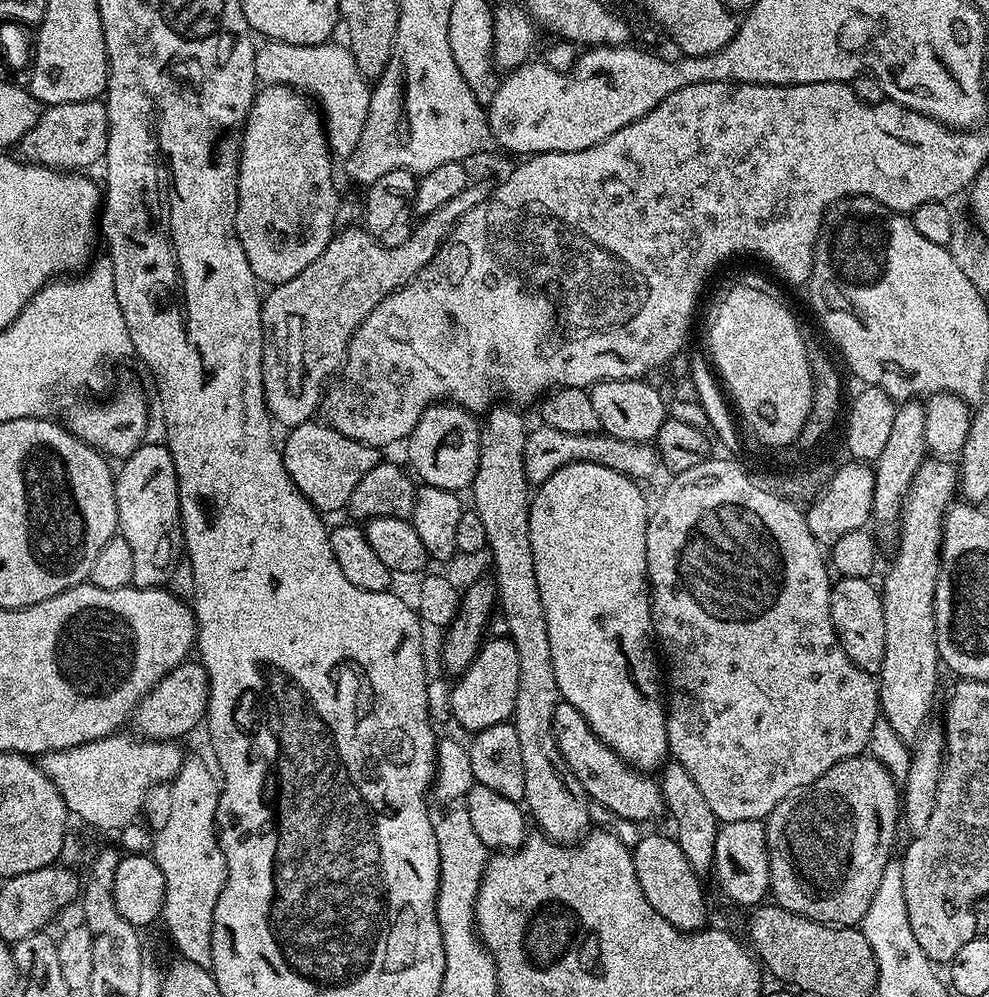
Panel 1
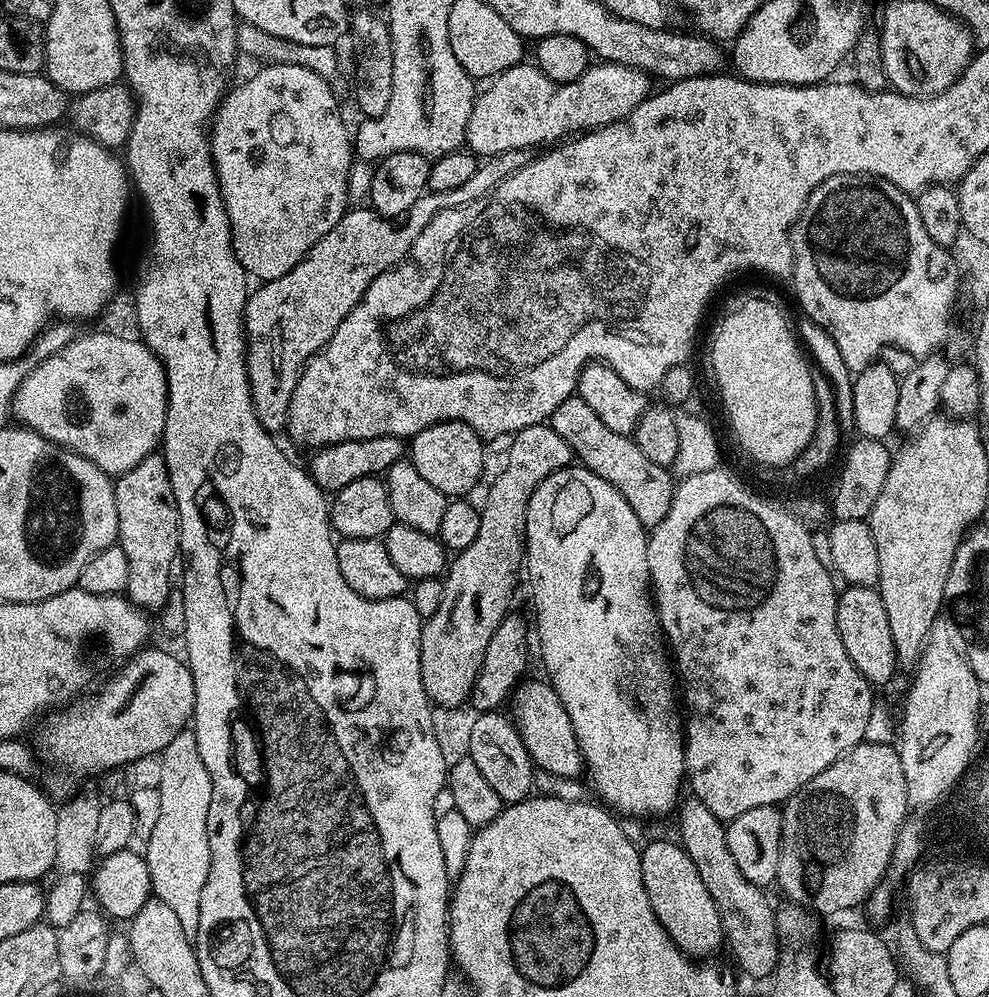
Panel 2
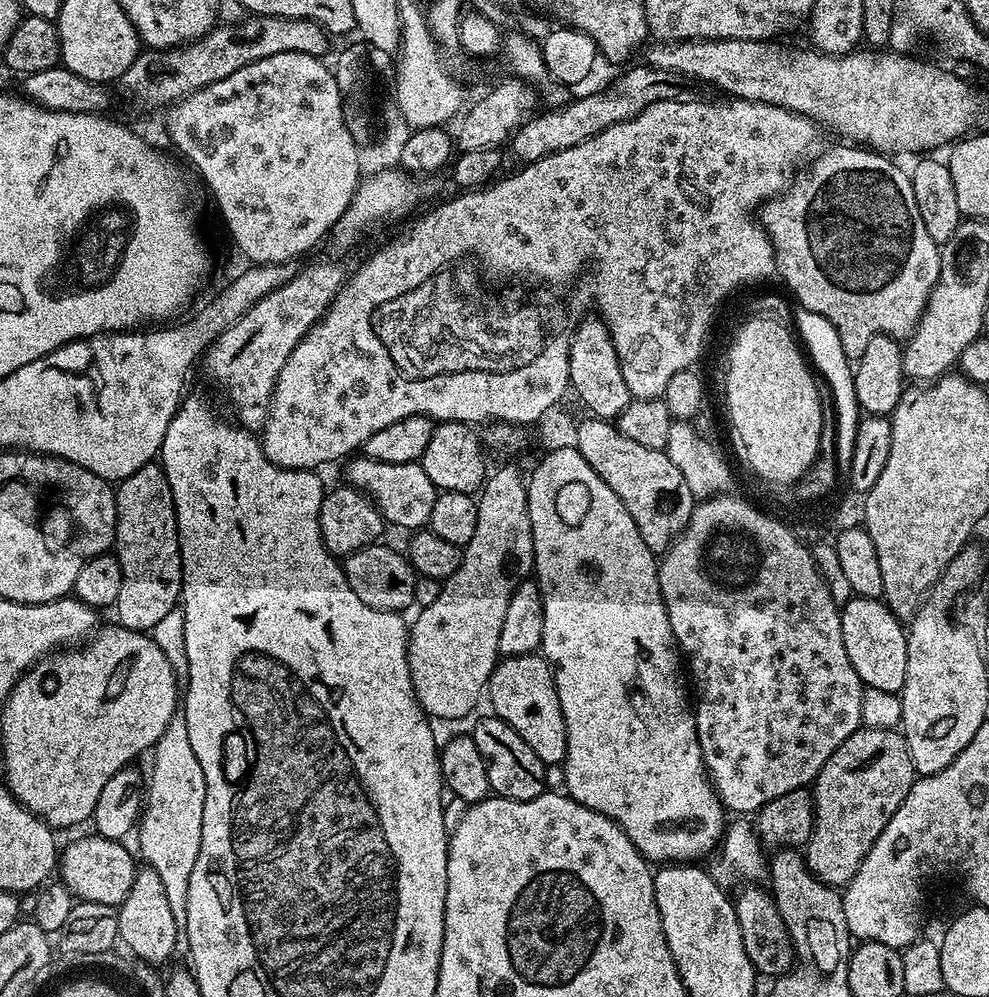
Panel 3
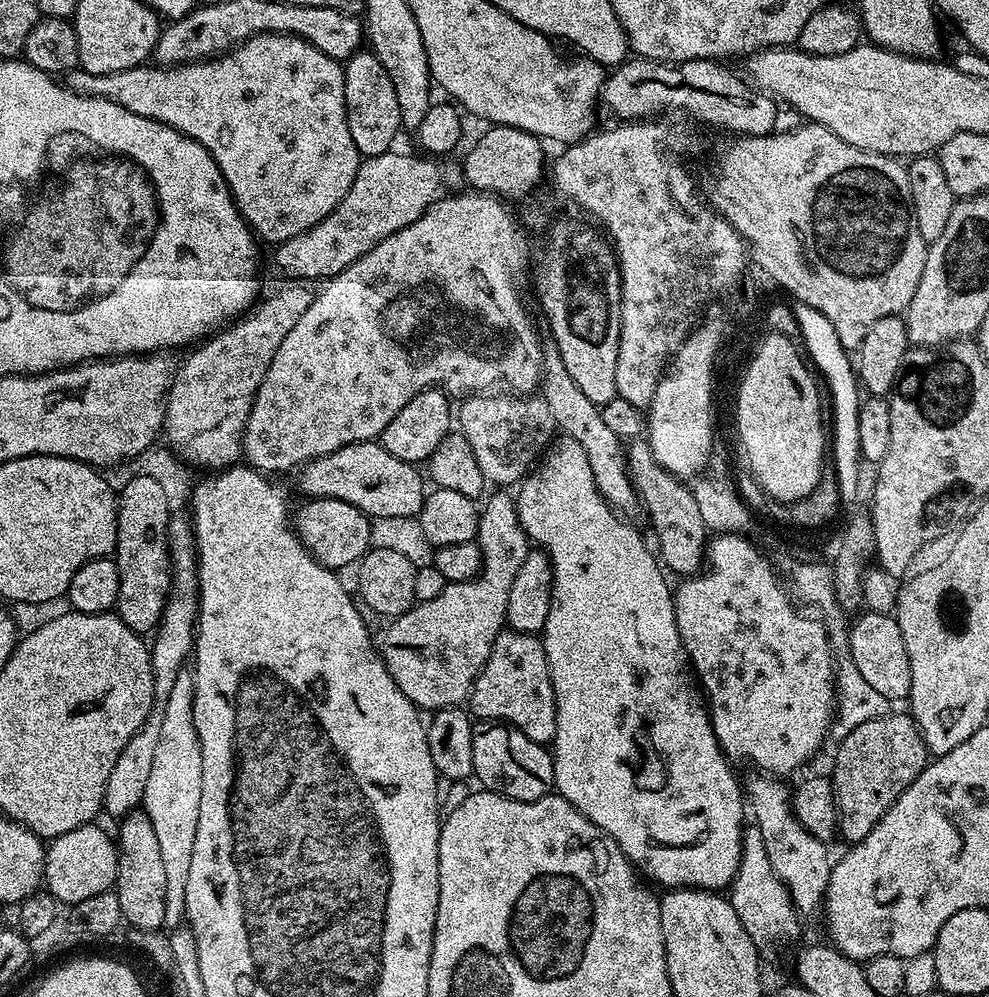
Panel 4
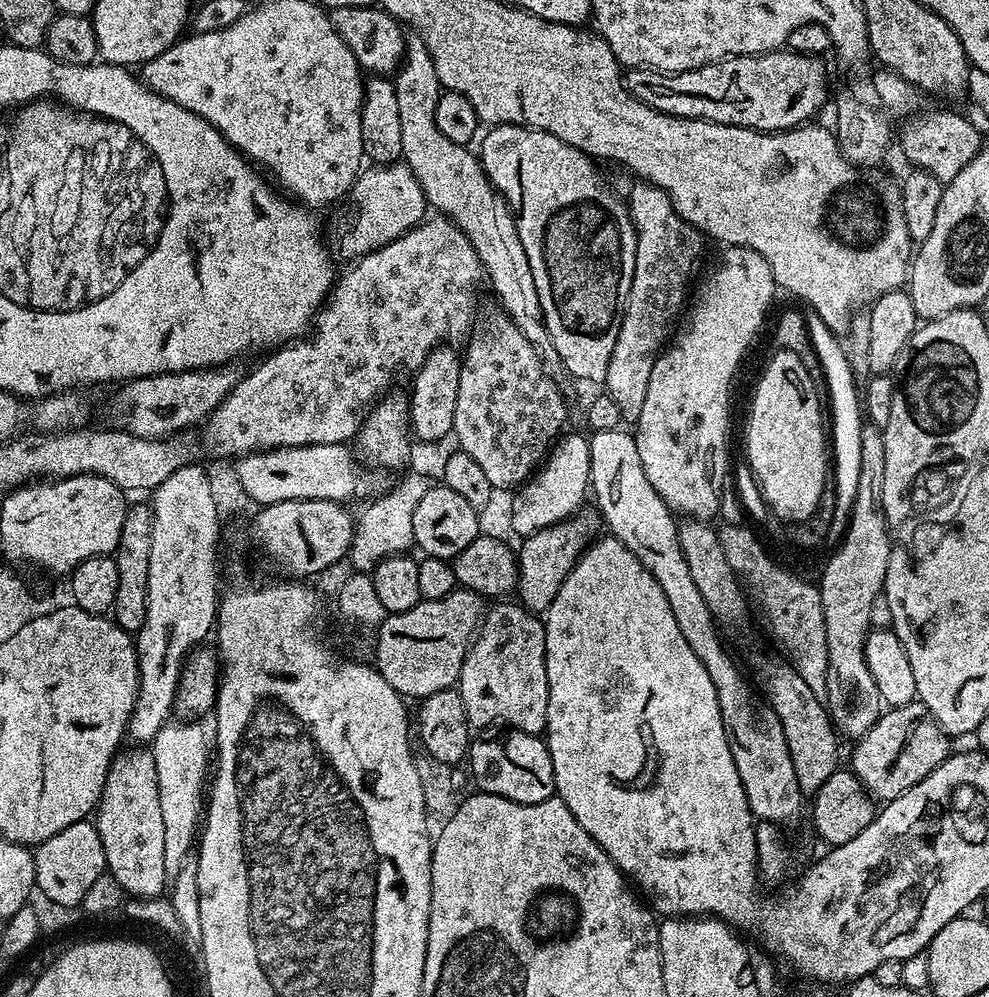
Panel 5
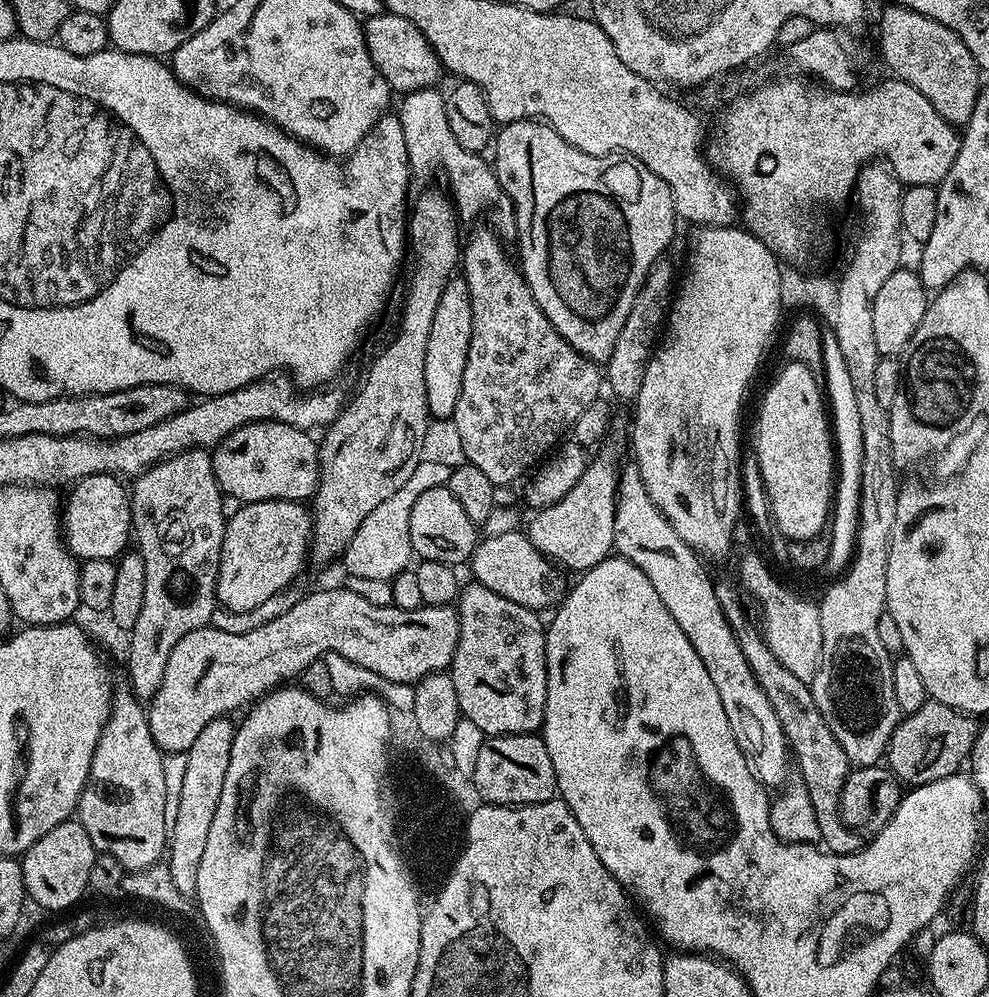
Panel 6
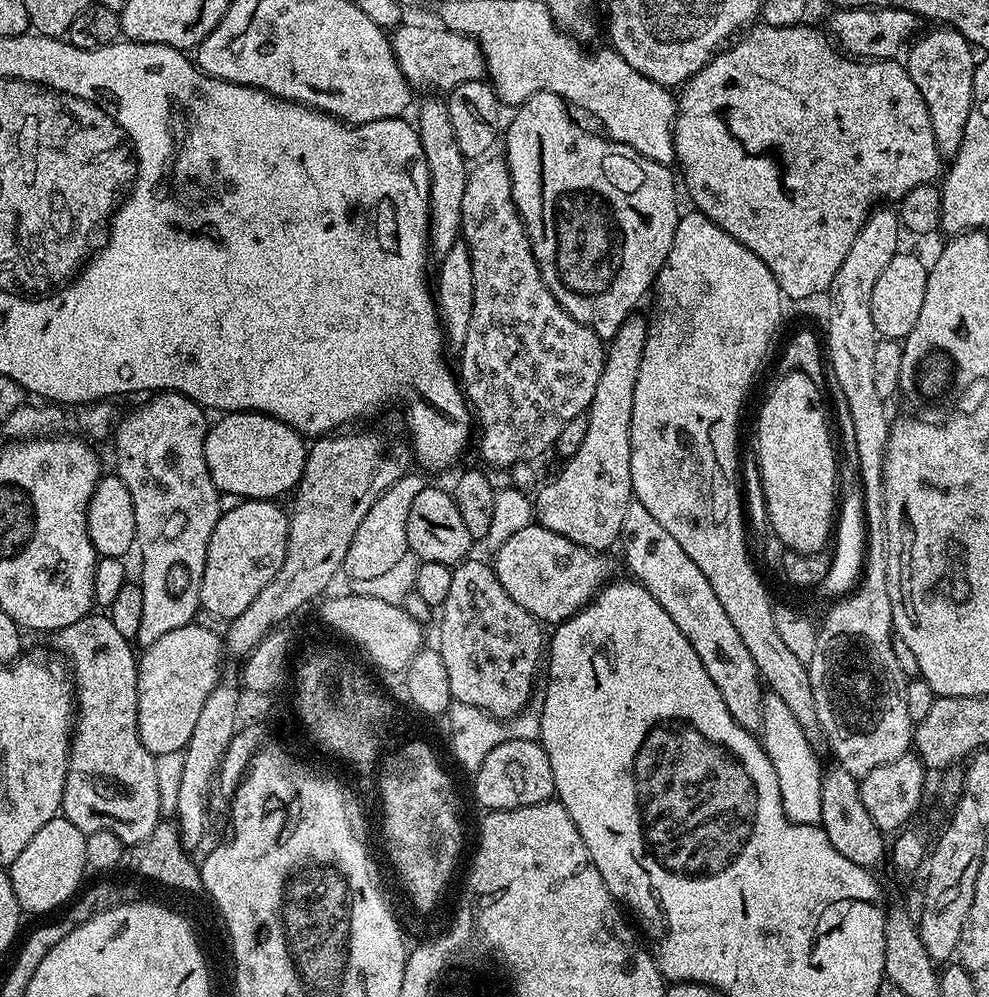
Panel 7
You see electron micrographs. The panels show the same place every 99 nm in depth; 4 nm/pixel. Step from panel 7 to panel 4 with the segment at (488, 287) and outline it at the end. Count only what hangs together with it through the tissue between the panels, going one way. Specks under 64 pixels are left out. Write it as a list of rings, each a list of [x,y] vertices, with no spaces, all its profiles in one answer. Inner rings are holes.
[[[472,394],[461,403],[465,404],[458,408],[458,431],[464,435],[466,442],[470,442],[470,450],[474,450],[474,458],[478,458],[478,470],[482,470],[489,485],[516,486],[529,475],[530,469],[541,459],[542,453],[557,435],[558,429],[554,422],[554,414],[550,414],[550,406],[546,406],[543,398],[525,398],[520,394],[492,395],[496,394]]]

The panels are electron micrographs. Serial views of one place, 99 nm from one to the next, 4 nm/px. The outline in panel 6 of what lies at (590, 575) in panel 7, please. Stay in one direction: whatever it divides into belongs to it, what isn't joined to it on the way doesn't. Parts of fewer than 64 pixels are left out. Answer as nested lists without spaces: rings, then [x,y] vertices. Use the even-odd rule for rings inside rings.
[[[520,530],[497,536],[485,535],[472,552],[470,567],[471,579],[475,583],[486,586],[486,590],[494,590],[494,594],[510,598],[510,602],[518,602],[518,606],[523,608],[551,609],[566,595],[566,583],[560,577],[561,569],[542,555]]]

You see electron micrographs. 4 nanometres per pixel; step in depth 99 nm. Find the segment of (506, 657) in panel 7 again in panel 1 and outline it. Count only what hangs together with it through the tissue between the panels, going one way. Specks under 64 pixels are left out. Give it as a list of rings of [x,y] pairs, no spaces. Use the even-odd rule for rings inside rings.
[[[561,702],[554,710],[552,729],[566,766],[570,766],[574,778],[578,778],[578,782],[584,787],[589,801],[596,803],[597,800],[606,811],[613,812],[618,819],[633,820],[636,824],[642,823],[643,820],[652,820],[659,812],[665,811],[664,796],[660,793],[659,783],[625,764],[616,753],[609,750],[596,737],[586,718],[578,714],[578,710]]]

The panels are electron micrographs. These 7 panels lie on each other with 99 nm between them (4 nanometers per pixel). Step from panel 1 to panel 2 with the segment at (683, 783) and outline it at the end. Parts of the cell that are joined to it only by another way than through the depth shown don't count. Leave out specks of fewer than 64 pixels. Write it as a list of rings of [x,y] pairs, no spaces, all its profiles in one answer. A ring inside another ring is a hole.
[[[681,799],[679,812],[678,843],[690,862],[698,866],[698,874],[702,877],[702,882],[706,882],[706,890],[710,890],[714,904],[718,906],[727,951],[732,951],[737,966],[750,979],[767,981],[776,971],[782,947],[776,934],[776,908],[768,901],[769,893],[750,882],[744,877],[742,870],[738,870],[738,862],[734,862],[734,854],[730,854],[728,849],[725,825],[714,814],[710,814],[710,810],[706,810],[700,800]]]

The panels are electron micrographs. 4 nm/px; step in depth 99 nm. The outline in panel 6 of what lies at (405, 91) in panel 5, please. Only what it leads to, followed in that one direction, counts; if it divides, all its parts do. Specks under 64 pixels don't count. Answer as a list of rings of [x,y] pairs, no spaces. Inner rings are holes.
[[[433,86],[414,90],[403,97],[398,109],[402,135],[406,137],[406,154],[411,175],[432,176],[436,171],[444,175],[448,183],[447,195],[452,207],[461,221],[472,220],[479,212],[492,208],[492,220],[495,231],[501,237],[516,236],[516,213],[512,207],[512,199],[505,194],[504,188],[498,182],[493,165],[483,159],[481,153],[462,150],[450,134],[450,122],[446,122],[445,93],[439,92],[439,87]]]

